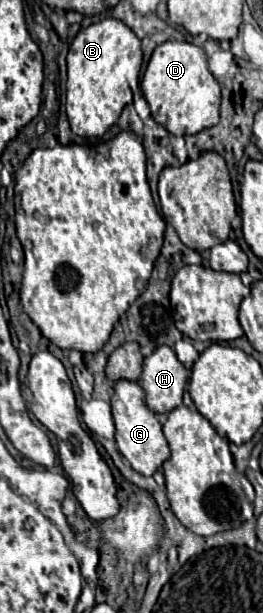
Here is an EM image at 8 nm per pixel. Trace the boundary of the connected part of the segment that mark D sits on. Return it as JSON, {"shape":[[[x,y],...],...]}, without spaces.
{"shape":[[[178,40],[158,44],[146,66],[140,88],[152,110],[152,118],[174,136],[198,134],[220,120],[220,84],[210,72],[200,46]]]}

